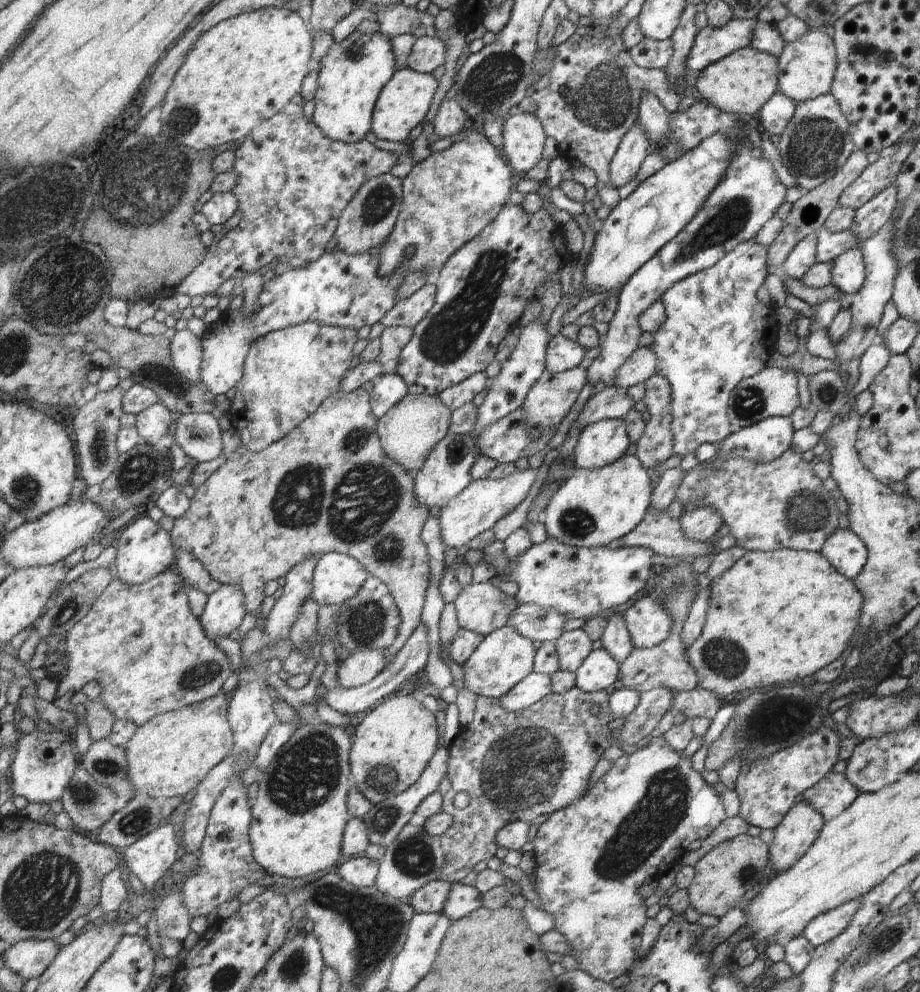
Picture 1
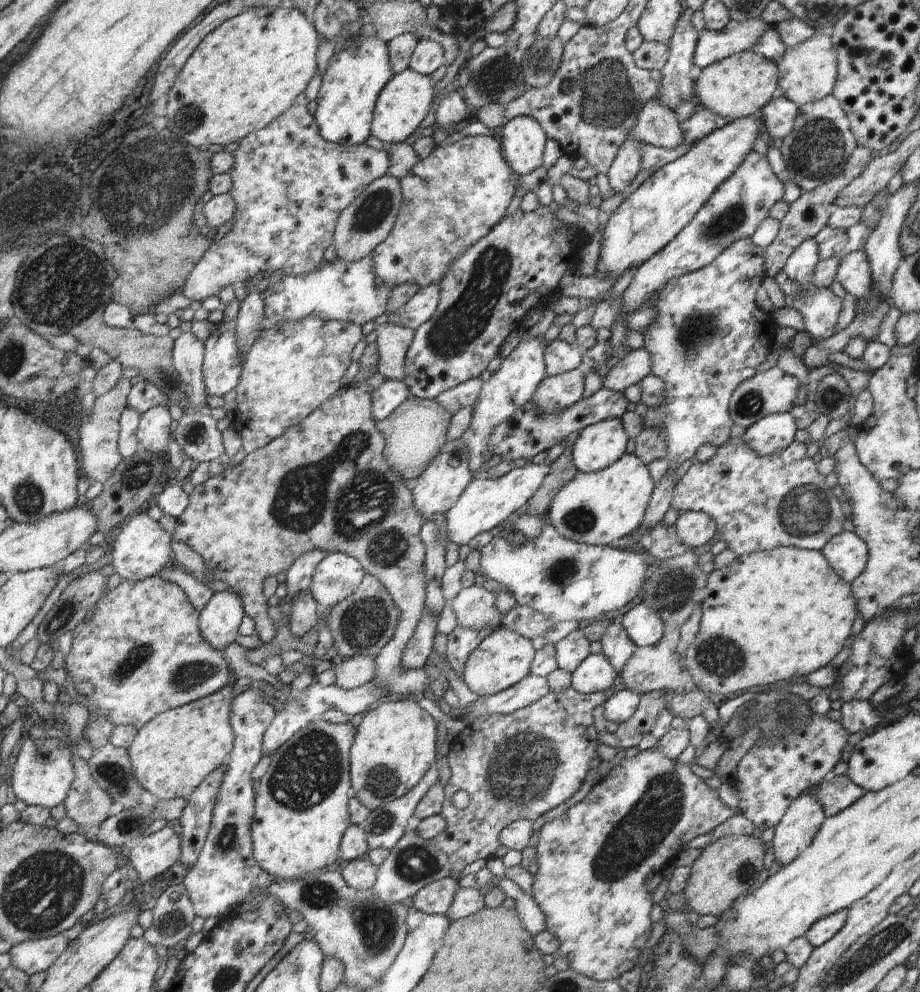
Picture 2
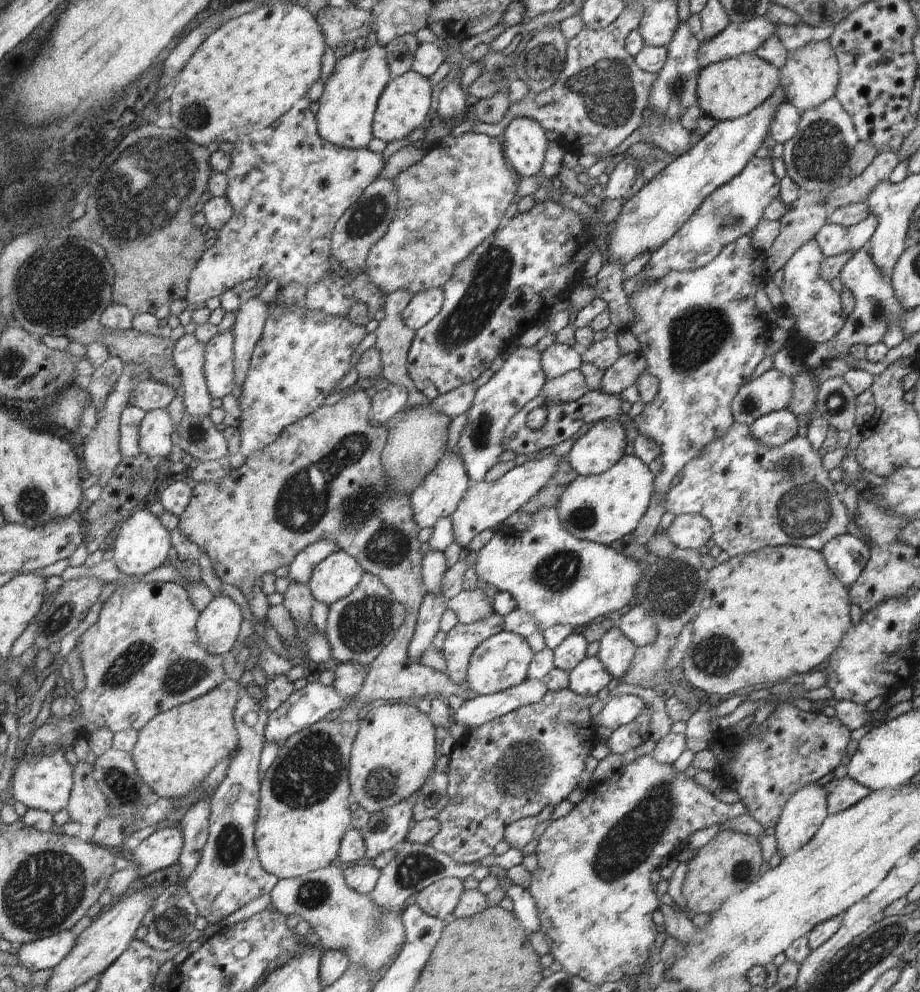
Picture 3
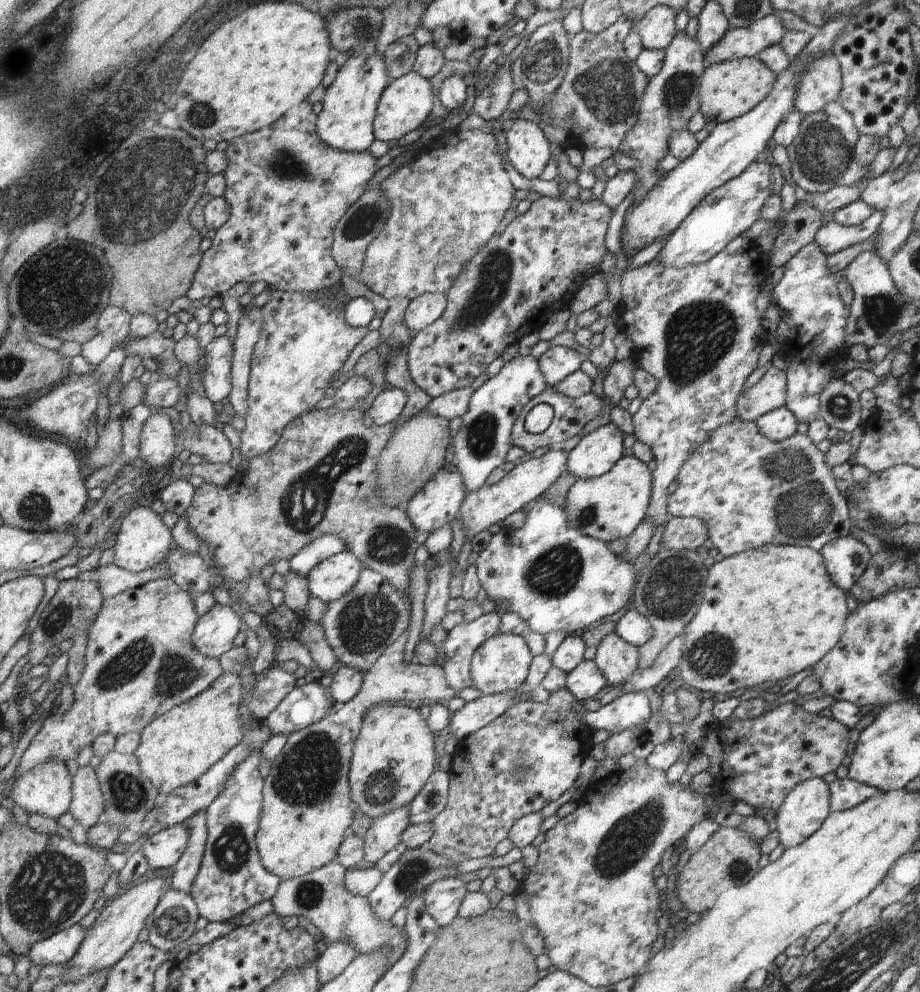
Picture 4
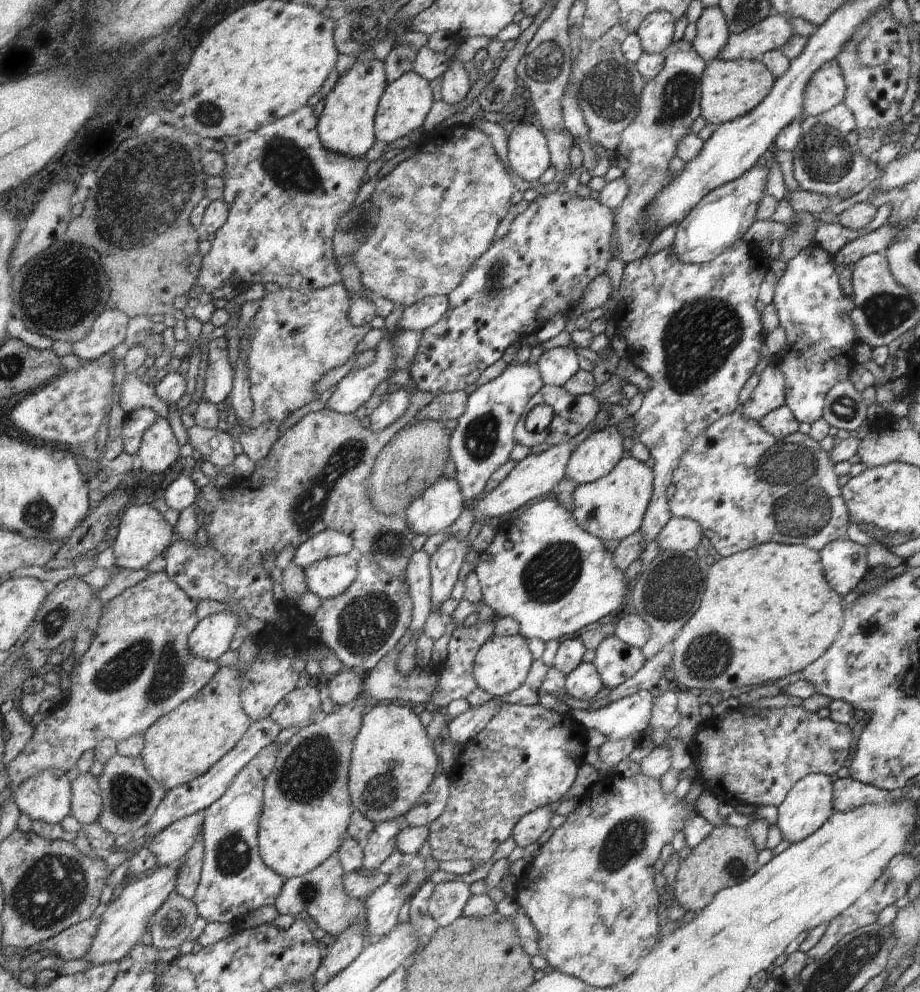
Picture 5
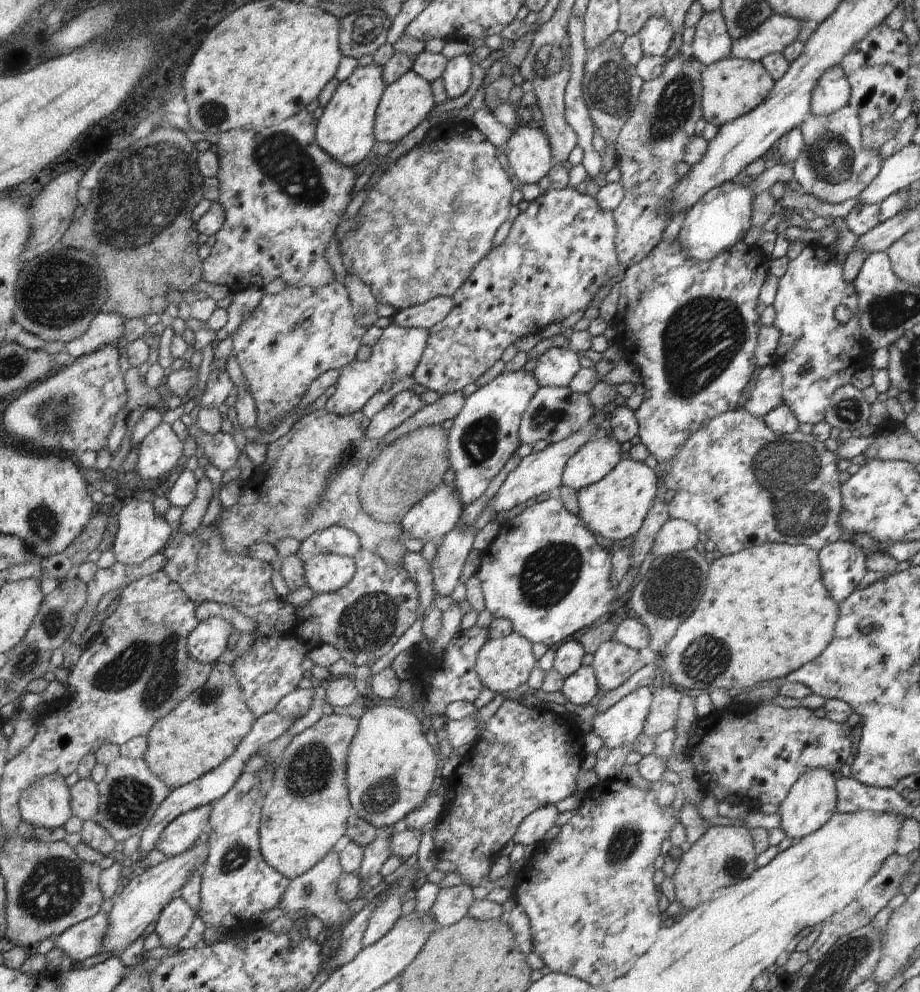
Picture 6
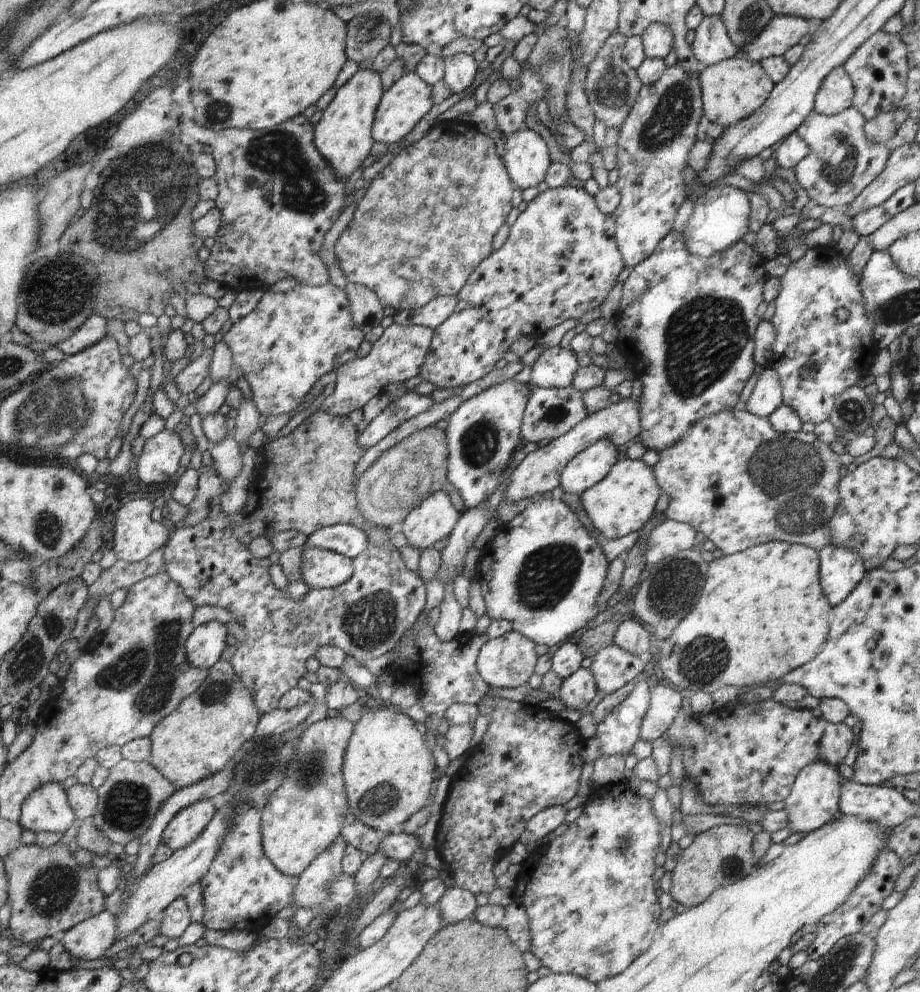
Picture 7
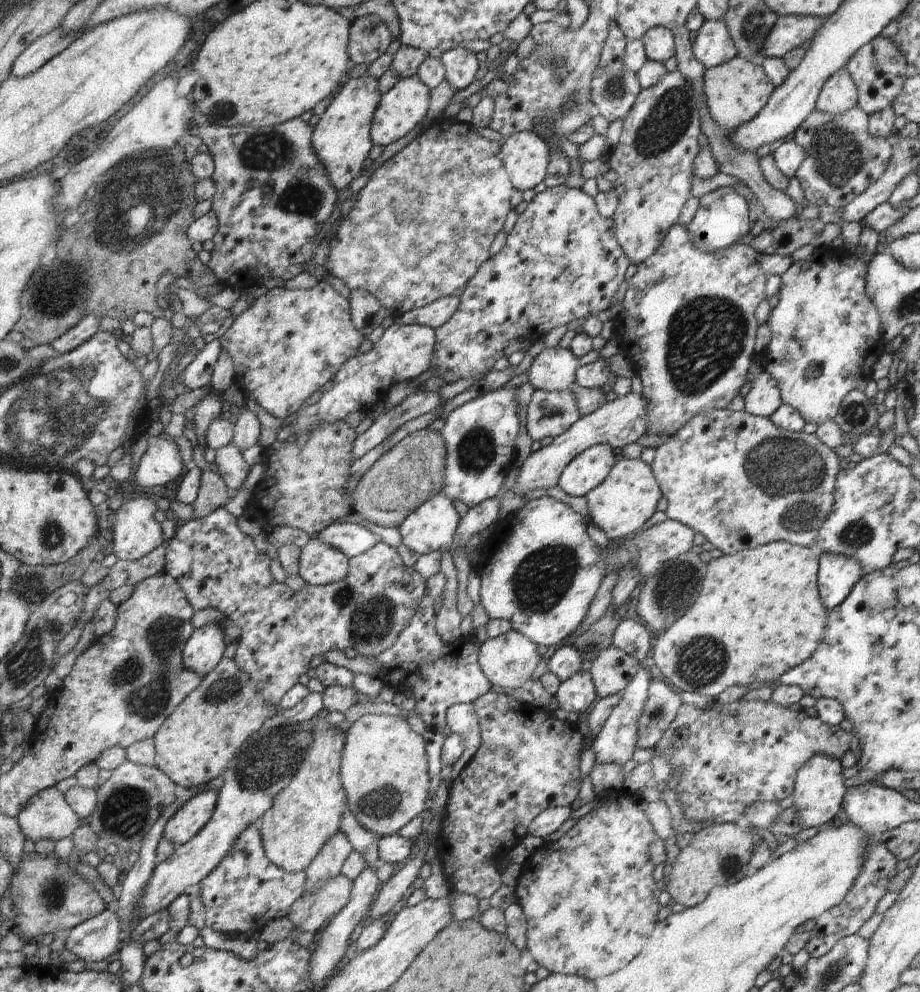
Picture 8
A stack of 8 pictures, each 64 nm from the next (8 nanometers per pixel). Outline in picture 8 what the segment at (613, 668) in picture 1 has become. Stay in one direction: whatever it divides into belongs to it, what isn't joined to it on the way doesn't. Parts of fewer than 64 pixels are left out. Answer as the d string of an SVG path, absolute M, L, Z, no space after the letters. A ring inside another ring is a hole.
M579 671L575 676L562 681L556 692L556 706L569 712L587 712L600 694L590 671Z

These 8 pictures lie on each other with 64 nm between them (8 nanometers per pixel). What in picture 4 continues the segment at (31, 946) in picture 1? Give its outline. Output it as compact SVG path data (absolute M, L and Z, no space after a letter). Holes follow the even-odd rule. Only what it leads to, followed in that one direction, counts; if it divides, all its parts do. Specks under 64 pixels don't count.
M80 925L63 930L53 937L37 942L28 952L31 962L35 966L47 966L48 964L63 964L72 960L79 952L81 944L85 942L87 929Z

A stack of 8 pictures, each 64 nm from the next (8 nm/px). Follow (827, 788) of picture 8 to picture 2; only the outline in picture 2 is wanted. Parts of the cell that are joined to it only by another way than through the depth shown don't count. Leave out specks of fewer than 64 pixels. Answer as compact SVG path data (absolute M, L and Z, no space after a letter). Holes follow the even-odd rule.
M804 791L791 800L779 823L772 829L770 844L779 867L789 864L805 846L809 846L823 820L822 805L810 793Z

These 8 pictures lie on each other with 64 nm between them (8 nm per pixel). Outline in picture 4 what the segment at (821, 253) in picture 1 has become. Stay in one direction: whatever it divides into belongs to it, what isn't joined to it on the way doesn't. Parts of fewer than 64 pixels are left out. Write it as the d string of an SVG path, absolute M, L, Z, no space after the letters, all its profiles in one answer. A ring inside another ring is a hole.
M874 211L869 218L853 227L843 227L825 218L815 234L814 242L826 256L833 255L876 234L881 220L883 212L878 211Z

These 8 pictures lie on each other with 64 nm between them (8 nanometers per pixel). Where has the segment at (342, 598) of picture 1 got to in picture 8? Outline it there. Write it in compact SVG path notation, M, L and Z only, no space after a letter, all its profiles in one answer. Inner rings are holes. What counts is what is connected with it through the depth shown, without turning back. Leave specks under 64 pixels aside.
M311 536L302 547L300 576L310 585L330 585L347 578L350 558L341 550Z

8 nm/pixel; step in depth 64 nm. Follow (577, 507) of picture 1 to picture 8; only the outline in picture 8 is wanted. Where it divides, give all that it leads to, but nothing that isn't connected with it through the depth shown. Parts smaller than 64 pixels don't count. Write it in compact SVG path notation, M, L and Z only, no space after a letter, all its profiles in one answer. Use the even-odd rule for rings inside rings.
M624 458L615 464L606 481L586 497L588 516L610 541L627 539L647 524L647 520L657 512L657 504L663 496L662 486L659 486L651 464Z

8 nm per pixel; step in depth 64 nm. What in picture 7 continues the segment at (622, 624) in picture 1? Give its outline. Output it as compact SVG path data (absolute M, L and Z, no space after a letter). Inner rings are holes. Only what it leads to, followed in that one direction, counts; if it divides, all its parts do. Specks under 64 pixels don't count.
M615 642L599 650L590 666L597 686L605 695L615 694L625 688L653 664L645 664L639 656L616 646Z

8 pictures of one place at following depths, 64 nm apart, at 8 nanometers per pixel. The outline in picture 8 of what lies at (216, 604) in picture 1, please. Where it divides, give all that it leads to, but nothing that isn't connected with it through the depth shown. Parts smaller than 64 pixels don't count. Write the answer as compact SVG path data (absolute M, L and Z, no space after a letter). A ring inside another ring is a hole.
M210 624L196 629L184 650L186 667L205 678L224 659L225 648L225 632L221 625Z

